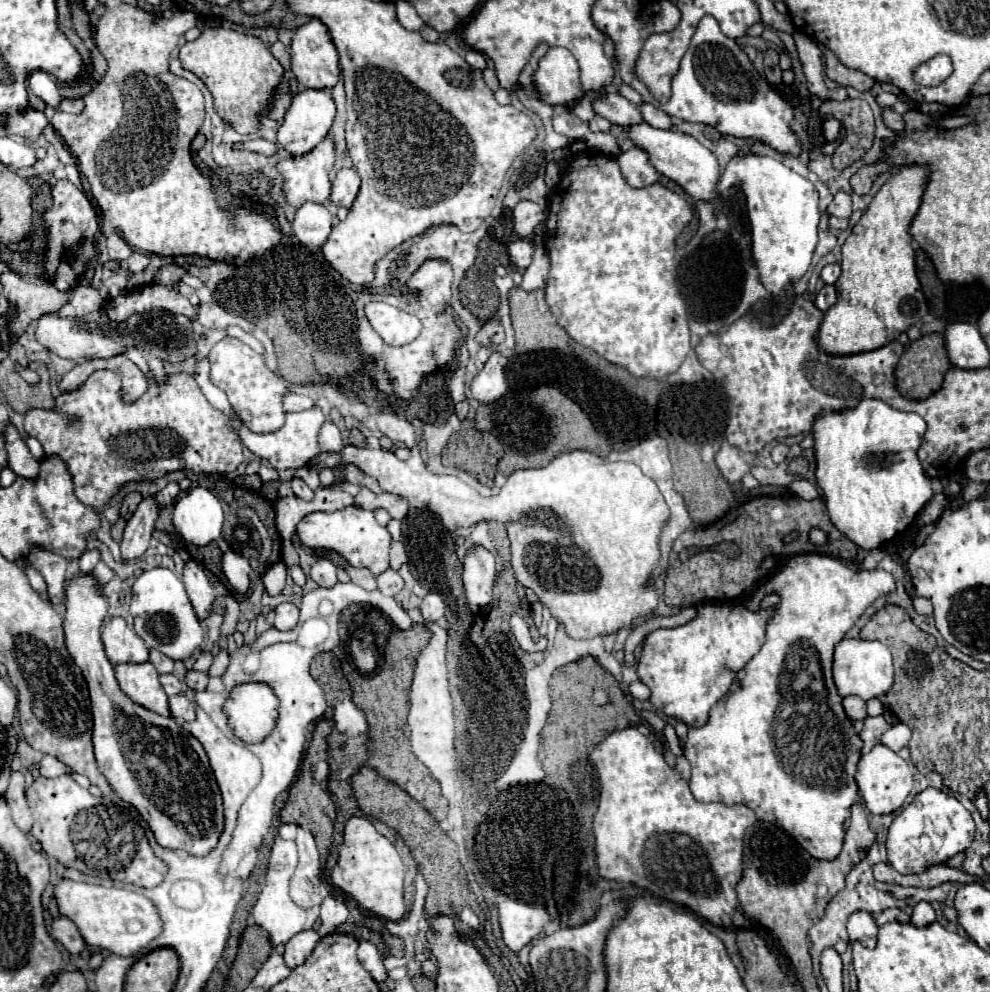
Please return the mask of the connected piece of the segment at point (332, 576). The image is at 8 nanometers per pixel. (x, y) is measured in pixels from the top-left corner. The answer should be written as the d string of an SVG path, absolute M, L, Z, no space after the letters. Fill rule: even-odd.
M317 559L309 571L309 577L317 583L317 587L333 587L337 585L337 567L329 559Z

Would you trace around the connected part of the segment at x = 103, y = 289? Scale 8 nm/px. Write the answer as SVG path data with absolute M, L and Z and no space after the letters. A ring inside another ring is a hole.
M119 269L119 273L115 277L109 277L107 281L103 281L101 287L99 287L101 297L109 301L109 299L115 299L115 297L123 295L125 293L125 285L127 285L127 277L125 275L127 275L127 271Z

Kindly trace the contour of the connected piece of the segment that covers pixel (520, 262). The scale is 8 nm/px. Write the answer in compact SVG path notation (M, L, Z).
M511 243L509 245L509 257L511 263L519 269L525 271L531 265L531 253L533 253L533 245L531 243Z

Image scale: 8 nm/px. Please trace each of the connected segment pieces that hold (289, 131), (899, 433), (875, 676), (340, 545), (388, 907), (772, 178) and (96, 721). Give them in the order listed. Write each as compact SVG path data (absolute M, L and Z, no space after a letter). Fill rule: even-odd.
M305 89L299 95L295 95L295 99L291 101L291 107L285 113L285 121L279 127L277 141L291 155L295 157L305 155L327 137L333 117L335 117L335 101L333 101L331 91L329 89Z
M863 399L853 409L823 413L813 421L811 435L815 439L813 449L817 461L817 485L823 489L833 525L841 533L845 533L855 545L863 549L875 549L883 541L893 539L915 519L915 515L933 497L931 479L923 473L923 467L917 457L925 431L927 423L917 413L893 409L881 399Z
M843 639L835 647L835 661L833 661L833 679L841 697L857 695L863 701L871 697L879 697L887 693L893 685L893 663L891 651L879 641L865 641L865 639Z
M349 505L345 509L333 511L333 515L307 515L297 525L297 537L305 547L311 549L331 549L337 551L353 567L365 567L373 575L383 573L389 567L389 543L391 535L381 527L373 511L363 511L361 507Z
M351 817L344 828L344 841L339 849L339 861L331 871L331 883L349 895L363 911L375 913L389 921L399 921L405 915L403 903L403 863L389 839L379 835L369 819Z
M735 155L727 163L717 190L724 193L730 187L745 195L753 235L753 259L761 283L767 291L779 295L785 283L801 279L811 265L813 249L817 245L817 227L821 221L819 193L811 181L767 155Z
M89 575L75 577L69 583L65 601L65 645L89 687L93 747L99 771L123 801L137 807L161 847L207 855L223 831L223 805L205 749L191 733L183 731L173 717L157 715L121 691L101 641L105 615L107 599L95 581Z

